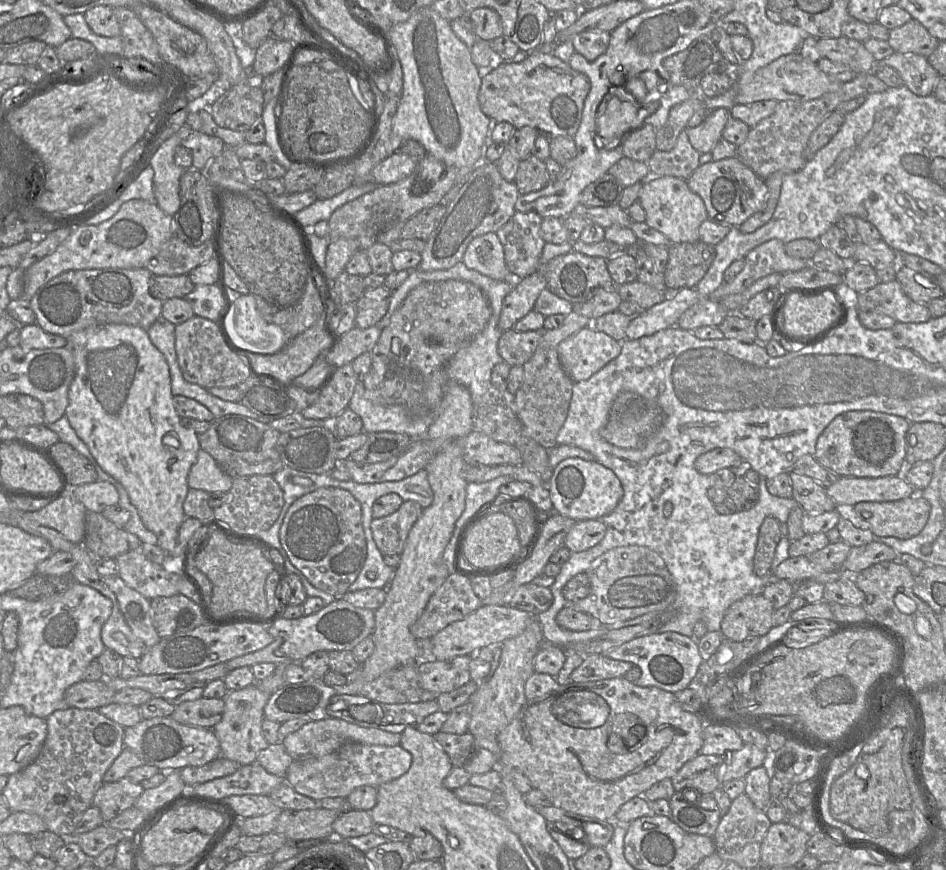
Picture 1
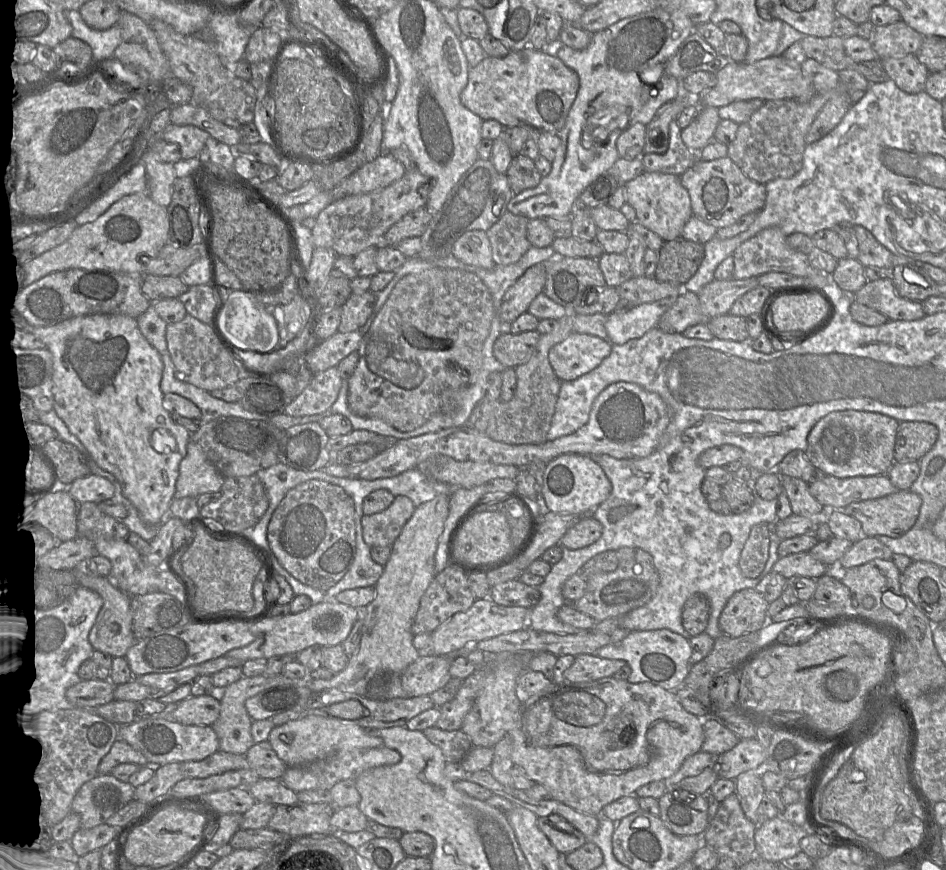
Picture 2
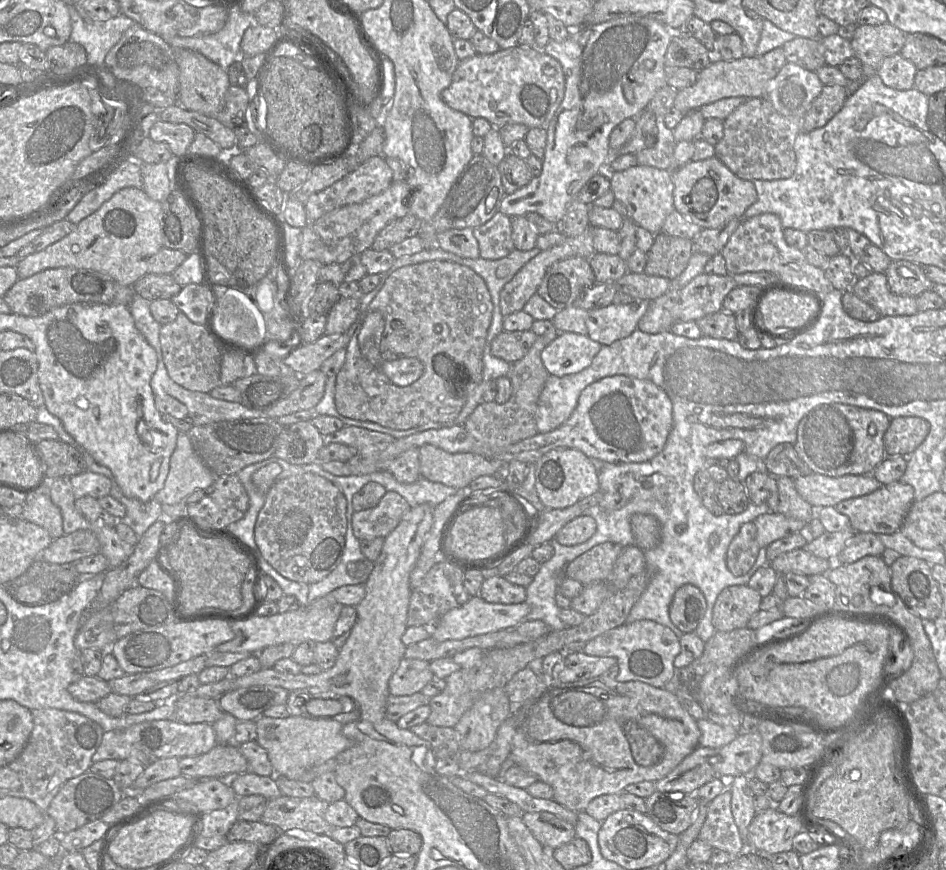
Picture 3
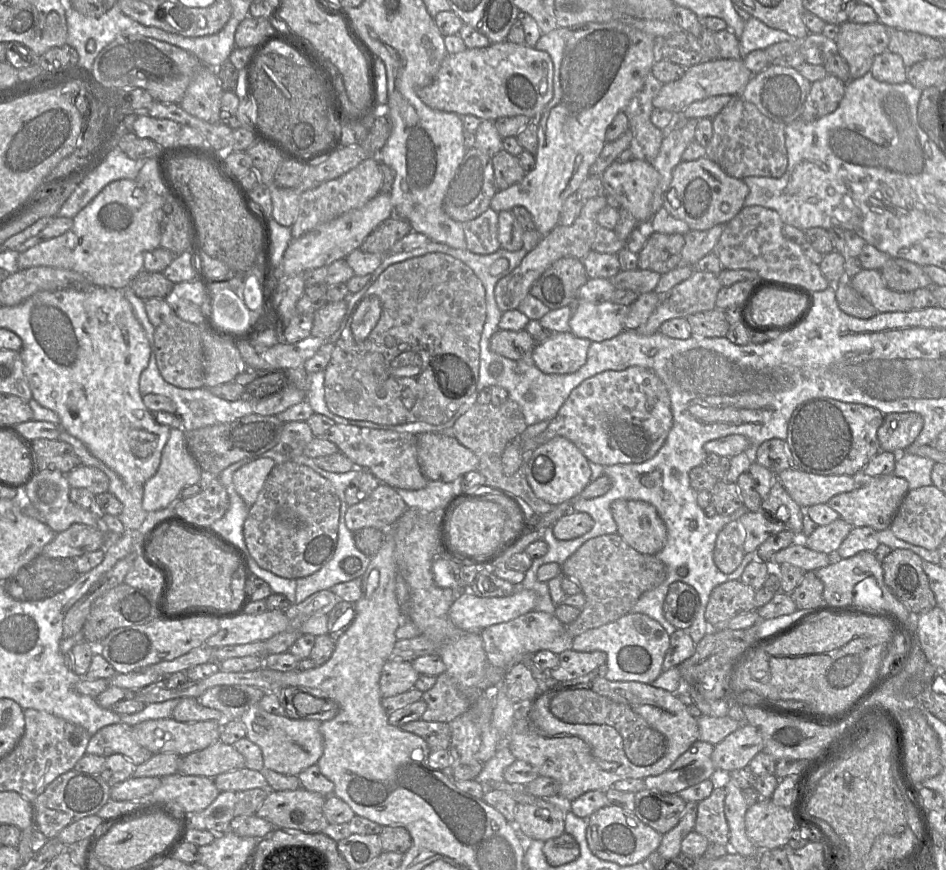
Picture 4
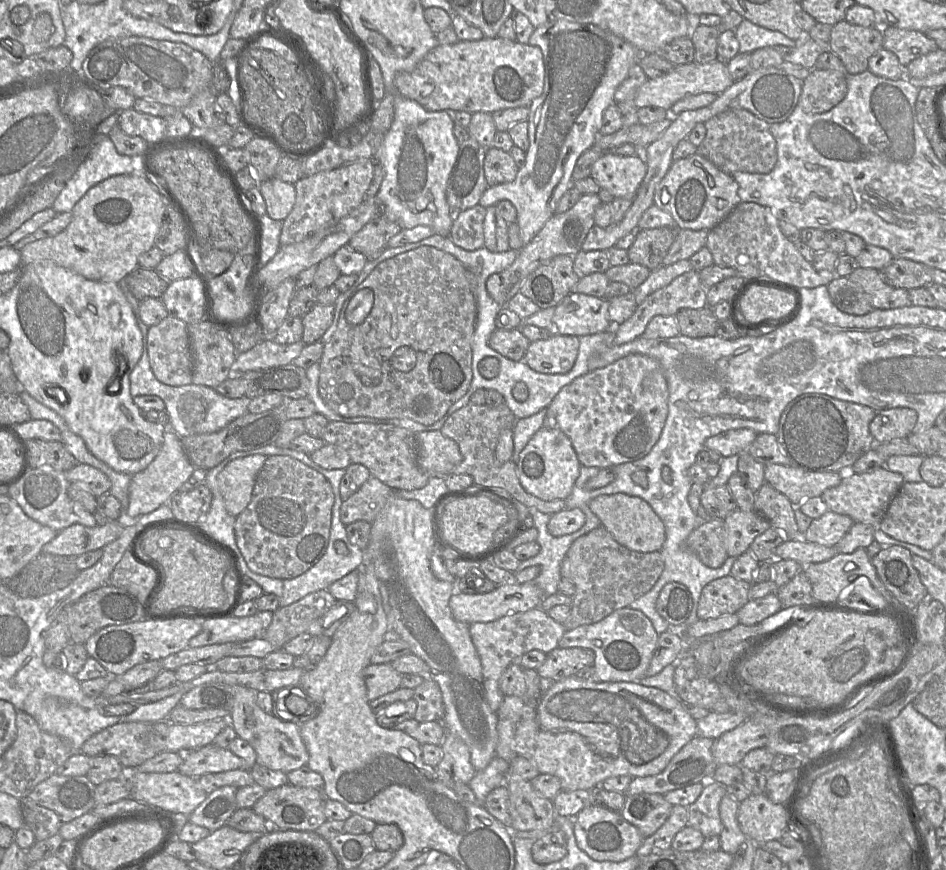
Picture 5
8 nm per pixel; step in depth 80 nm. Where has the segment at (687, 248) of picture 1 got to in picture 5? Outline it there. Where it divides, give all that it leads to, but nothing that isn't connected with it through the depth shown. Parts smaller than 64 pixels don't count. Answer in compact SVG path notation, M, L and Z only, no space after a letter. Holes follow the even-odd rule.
M670 228L641 229L635 232L633 244L627 249L631 263L640 264L649 270L662 265L677 230Z

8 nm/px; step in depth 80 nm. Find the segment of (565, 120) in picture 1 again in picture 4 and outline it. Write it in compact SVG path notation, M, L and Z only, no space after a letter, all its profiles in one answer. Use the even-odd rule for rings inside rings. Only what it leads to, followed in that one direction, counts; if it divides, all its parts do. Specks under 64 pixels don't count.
M506 40L491 43L485 48L467 48L462 52L449 54L431 84L418 90L418 96L430 108L458 115L474 115L493 122L501 117L518 115L532 120L553 97L553 72L553 62L547 52Z

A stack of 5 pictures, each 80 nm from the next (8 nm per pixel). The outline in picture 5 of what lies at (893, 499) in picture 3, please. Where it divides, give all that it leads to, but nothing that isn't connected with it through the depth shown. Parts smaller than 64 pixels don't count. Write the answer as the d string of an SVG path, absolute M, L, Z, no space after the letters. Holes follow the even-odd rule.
M878 468L872 472L857 474L848 470L840 473L843 476L841 483L825 490L821 497L830 511L849 516L854 522L865 523L877 528L882 520L891 500L905 483L901 474L889 471L886 468Z

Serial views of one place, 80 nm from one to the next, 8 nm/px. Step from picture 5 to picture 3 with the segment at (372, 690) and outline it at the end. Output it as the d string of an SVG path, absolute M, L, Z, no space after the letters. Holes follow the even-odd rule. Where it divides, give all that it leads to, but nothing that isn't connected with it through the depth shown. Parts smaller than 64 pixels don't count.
M403 658L389 680L389 693L392 696L415 694L433 679L428 661Z

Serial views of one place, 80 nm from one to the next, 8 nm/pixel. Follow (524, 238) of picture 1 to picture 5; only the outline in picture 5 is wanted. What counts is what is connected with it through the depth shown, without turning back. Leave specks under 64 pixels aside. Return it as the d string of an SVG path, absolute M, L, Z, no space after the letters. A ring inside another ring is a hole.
M476 205L454 214L449 233L450 240L465 250L477 250L484 247L483 222L486 208Z

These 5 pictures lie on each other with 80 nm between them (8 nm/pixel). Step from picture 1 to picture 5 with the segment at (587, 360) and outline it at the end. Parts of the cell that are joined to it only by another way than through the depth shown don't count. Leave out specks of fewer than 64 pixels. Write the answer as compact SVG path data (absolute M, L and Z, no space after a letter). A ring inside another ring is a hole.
M553 334L549 339L531 342L523 361L539 373L567 373L573 368L578 357L579 338Z

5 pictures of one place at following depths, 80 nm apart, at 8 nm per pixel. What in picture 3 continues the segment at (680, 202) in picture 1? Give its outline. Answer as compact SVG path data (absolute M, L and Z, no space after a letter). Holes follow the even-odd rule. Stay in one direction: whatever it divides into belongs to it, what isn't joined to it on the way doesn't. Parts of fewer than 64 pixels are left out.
M637 164L626 170L610 171L607 174L609 174L610 179L610 191L615 199L625 206L627 217L654 235L662 232L666 217L674 211L672 173Z

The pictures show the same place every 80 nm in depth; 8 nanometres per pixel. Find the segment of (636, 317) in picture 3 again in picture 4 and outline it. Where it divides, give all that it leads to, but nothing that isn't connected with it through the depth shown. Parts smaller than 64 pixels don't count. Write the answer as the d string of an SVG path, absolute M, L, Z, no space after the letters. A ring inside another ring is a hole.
M575 300L569 322L570 332L592 342L609 340L625 330L628 312L629 306L611 301L593 303Z

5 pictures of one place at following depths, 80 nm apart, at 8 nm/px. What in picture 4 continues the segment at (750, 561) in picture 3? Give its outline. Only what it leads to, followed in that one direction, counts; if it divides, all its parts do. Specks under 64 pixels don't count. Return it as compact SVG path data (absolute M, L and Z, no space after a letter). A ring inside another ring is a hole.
M740 521L728 523L717 535L713 551L715 565L725 574L733 572L742 562L746 533Z

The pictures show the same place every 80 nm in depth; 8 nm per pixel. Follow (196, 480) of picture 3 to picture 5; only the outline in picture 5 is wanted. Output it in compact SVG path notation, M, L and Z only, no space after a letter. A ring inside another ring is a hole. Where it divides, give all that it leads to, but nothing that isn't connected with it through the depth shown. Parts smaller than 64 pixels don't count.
M172 428L167 429L164 433L163 444L155 459L146 469L131 476L125 522L136 520L167 503L178 492L180 486L192 476L195 468L183 450L181 438Z

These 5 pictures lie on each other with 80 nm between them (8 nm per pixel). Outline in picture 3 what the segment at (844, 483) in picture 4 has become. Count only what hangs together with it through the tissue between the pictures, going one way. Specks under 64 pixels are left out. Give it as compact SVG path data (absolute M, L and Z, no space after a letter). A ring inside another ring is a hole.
M811 473L794 479L799 495L812 507L834 507L841 501L870 494L882 485L872 474L830 477Z

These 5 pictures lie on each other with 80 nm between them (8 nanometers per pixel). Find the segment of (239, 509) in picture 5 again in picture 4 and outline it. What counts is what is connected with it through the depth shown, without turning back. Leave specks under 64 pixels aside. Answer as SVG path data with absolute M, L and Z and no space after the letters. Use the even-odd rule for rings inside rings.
M261 457L235 471L234 490L247 505L252 505L256 501L275 464L271 458Z

